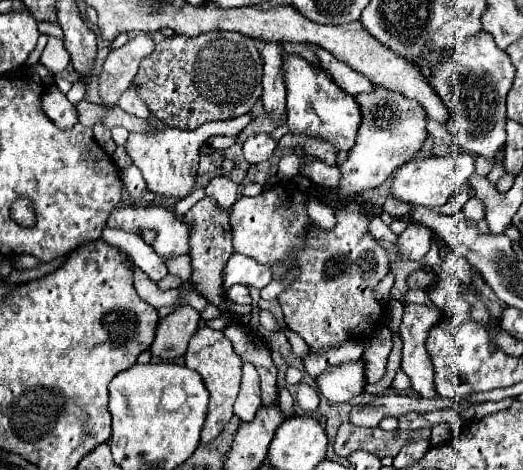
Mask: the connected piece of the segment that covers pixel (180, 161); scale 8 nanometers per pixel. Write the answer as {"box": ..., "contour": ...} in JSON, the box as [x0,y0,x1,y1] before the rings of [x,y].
{"box":[125,113,253,197],"contour":[[[247,113],[233,121],[205,123],[205,125],[201,125],[201,129],[195,129],[195,131],[177,131],[163,123],[159,123],[159,125],[149,123],[149,131],[131,131],[129,133],[125,149],[127,149],[127,155],[133,159],[133,165],[141,171],[143,179],[147,181],[147,189],[151,193],[163,195],[163,197],[187,197],[195,185],[199,149],[205,145],[205,141],[211,135],[229,135],[231,137],[231,135],[239,133],[251,119],[253,119],[253,115]]]}

